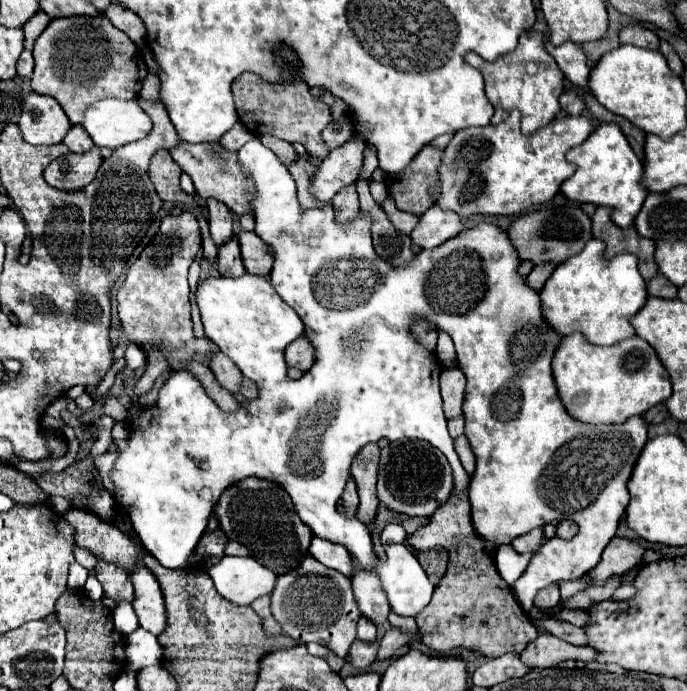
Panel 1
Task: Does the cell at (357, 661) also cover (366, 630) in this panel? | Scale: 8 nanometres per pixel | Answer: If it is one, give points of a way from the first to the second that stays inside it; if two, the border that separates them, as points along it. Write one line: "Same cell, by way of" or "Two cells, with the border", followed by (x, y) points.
Two cells, with the border (357, 638), (365, 642), (375, 642), (375, 640), (379, 637)

